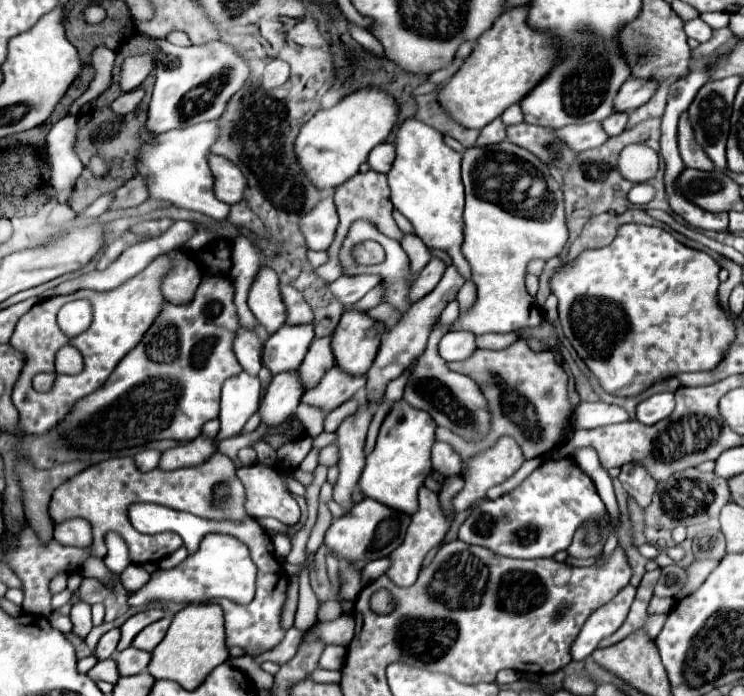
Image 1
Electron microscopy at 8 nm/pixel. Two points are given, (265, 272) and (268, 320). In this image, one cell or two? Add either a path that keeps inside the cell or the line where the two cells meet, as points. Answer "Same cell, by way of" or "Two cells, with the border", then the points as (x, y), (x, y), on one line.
Same cell, by way of (262, 296)

